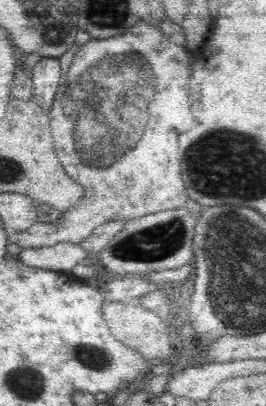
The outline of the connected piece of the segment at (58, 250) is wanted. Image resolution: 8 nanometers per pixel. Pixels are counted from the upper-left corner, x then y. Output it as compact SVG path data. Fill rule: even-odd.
M62 242L48 247L25 248L17 257L33 268L69 273L83 258L87 258L88 254L79 244Z

